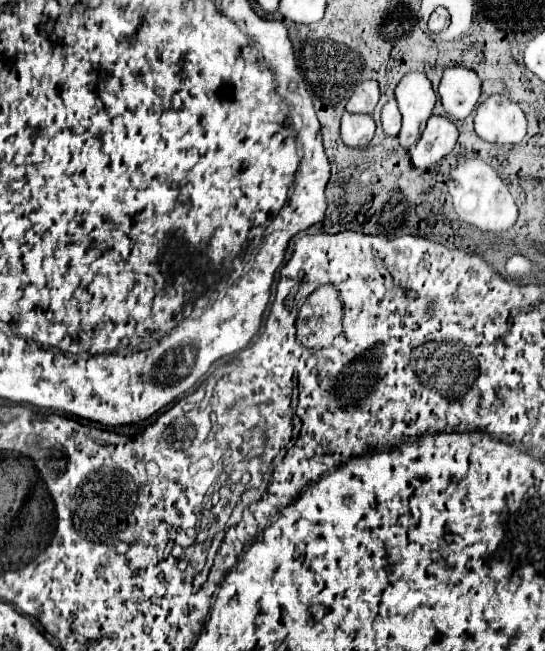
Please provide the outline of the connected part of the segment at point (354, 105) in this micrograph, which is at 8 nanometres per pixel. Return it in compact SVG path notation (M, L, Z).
M366 80L356 86L352 98L346 104L346 110L352 114L372 114L376 104L378 104L378 82L376 80Z

